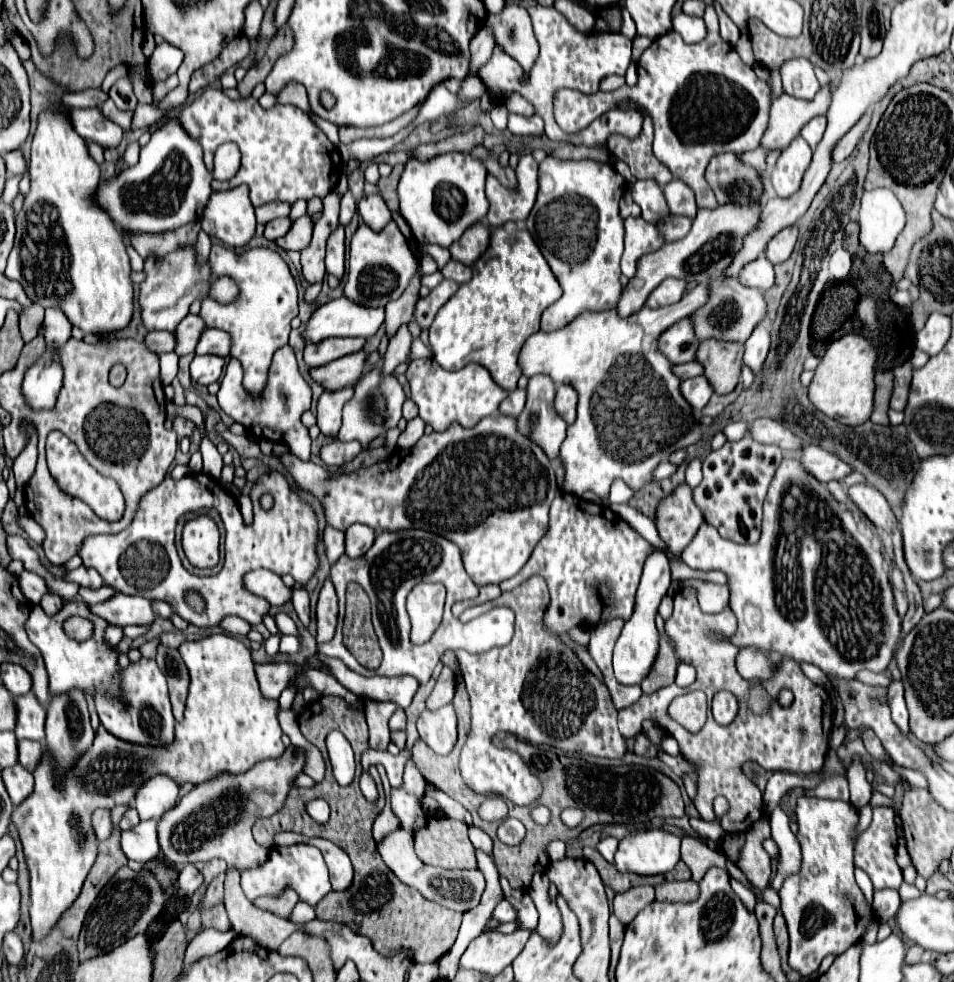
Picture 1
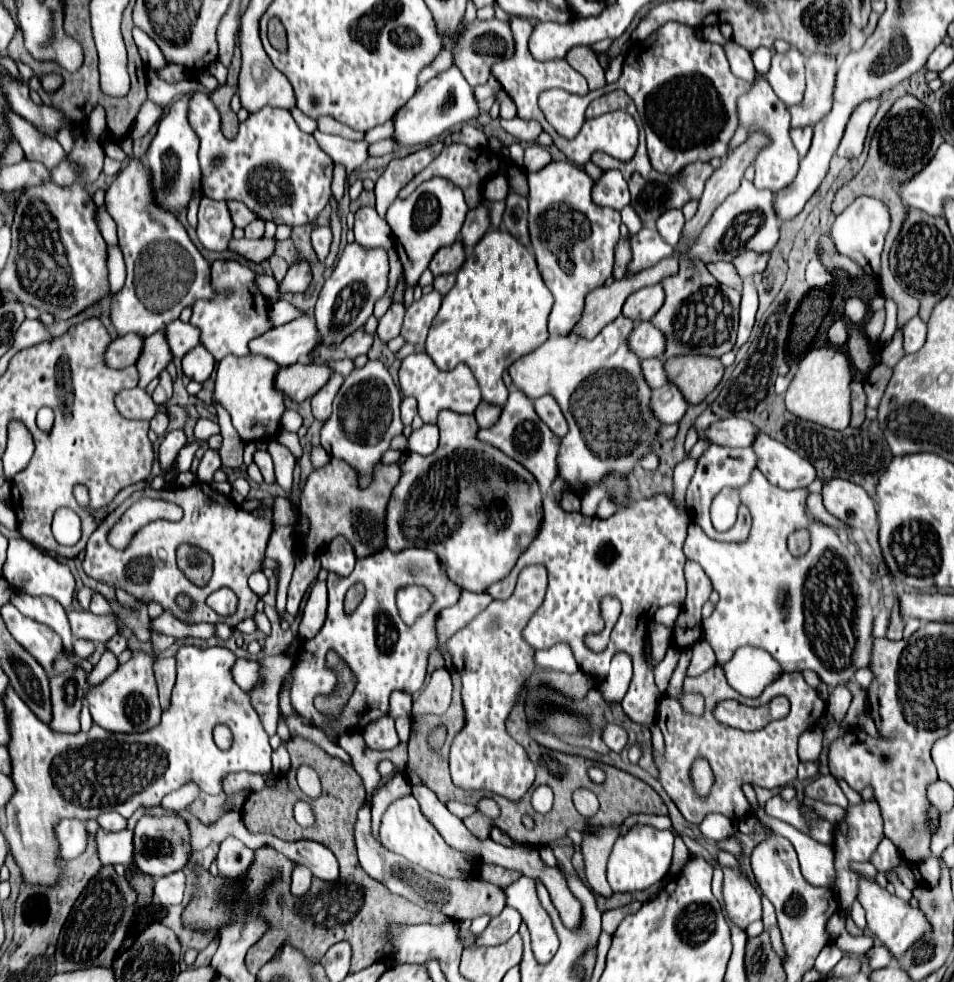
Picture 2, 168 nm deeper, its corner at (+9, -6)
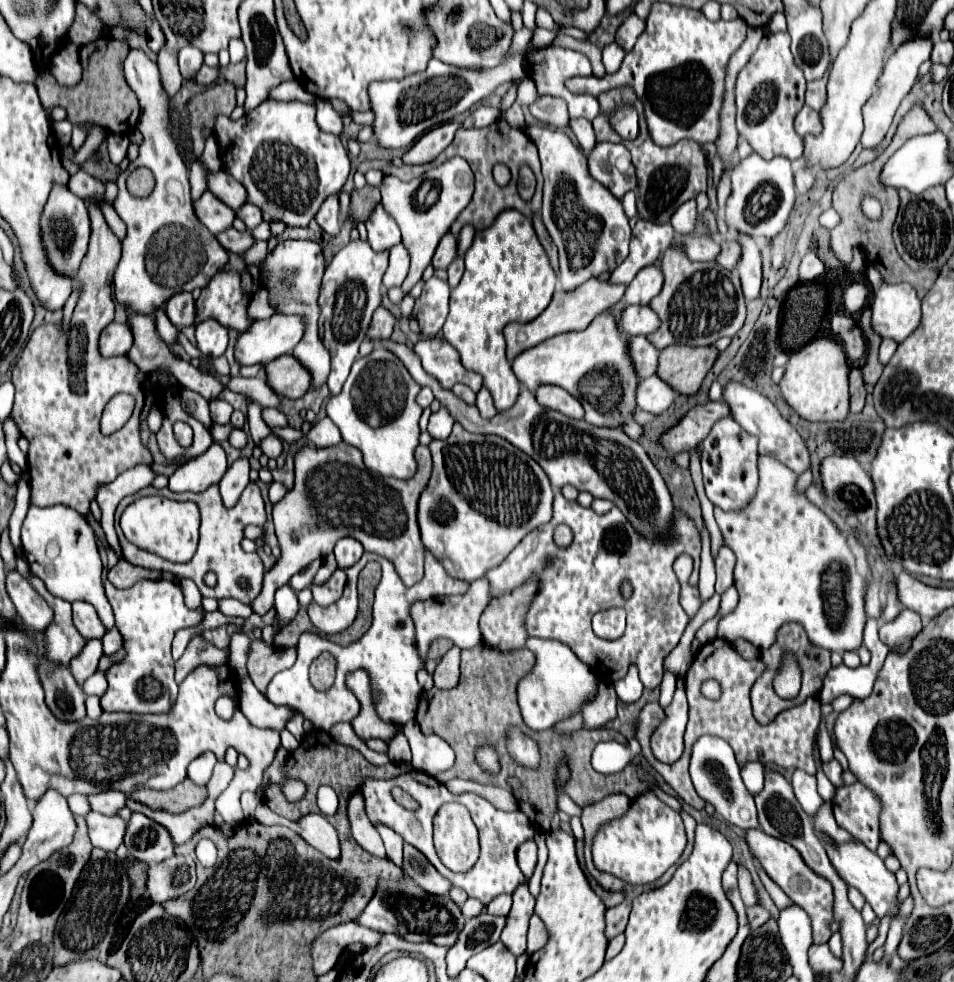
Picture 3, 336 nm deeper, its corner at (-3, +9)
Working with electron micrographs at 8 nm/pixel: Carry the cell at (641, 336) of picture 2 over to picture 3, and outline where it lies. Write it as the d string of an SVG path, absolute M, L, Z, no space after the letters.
M628 306L622 310L622 332L628 336L648 334L660 326L658 316L648 306Z

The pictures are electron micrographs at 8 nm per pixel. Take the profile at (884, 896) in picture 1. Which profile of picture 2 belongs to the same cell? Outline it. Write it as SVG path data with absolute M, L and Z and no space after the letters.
M884 837L876 853L872 855L870 862L878 869L878 875L875 877L876 881L881 887L886 888L888 881L884 875L889 868L898 866L900 853L892 841Z

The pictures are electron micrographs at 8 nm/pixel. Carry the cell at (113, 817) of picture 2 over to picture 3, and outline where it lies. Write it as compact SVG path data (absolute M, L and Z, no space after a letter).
M106 790L106 792L98 792L98 794L90 794L88 804L94 812L114 816L120 808L124 808L126 796L120 790Z

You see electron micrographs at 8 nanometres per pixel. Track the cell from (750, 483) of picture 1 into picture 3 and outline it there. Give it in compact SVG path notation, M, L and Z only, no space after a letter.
M726 416L720 418L710 434L702 442L702 474L704 474L704 490L706 496L712 500L714 506L720 506L724 510L732 508L744 508L748 500L752 498L752 492L756 492L758 484L758 444L754 436L748 436L740 424L736 424L734 418Z

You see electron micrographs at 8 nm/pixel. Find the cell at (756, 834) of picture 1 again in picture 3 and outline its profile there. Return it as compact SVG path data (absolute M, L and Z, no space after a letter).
M738 866L738 884L740 884L740 894L742 894L742 900L746 906L754 906L758 904L758 898L756 898L756 890L752 886L752 878L748 874L748 870L744 866Z

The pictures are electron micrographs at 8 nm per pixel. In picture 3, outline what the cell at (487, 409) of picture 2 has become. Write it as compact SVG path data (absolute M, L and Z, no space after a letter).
M484 386L476 394L476 408L478 408L478 412L480 412L482 418L492 418L496 414L494 404L492 404L492 396L490 396L490 392Z

